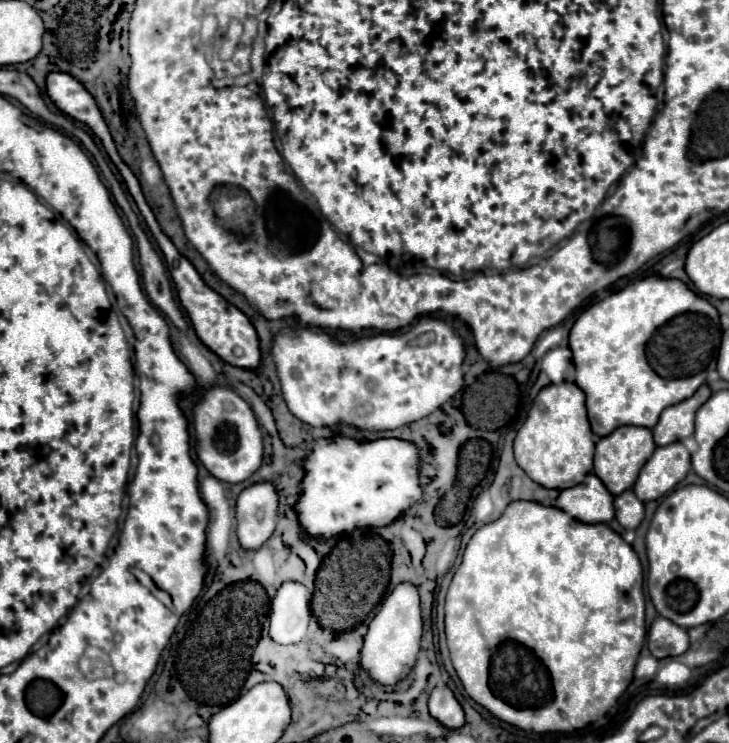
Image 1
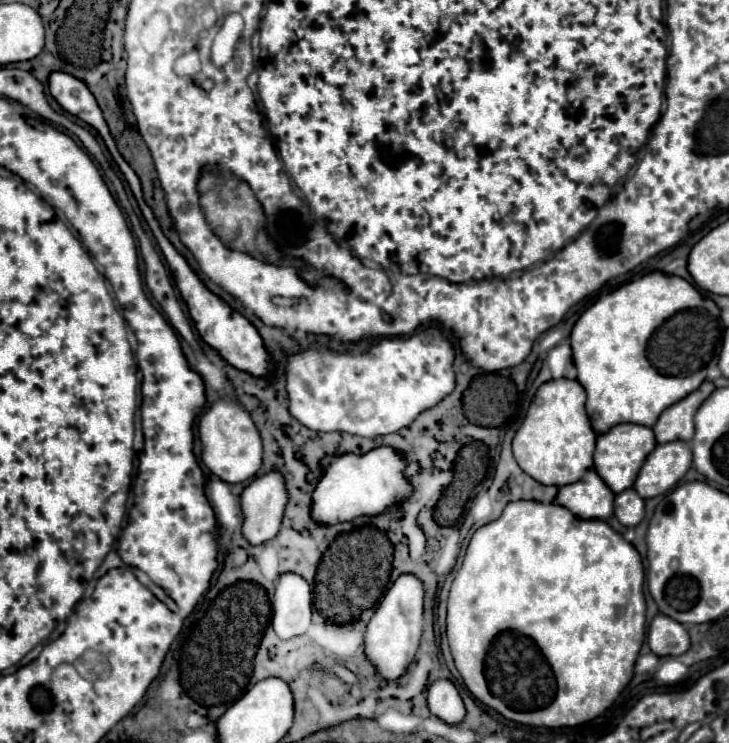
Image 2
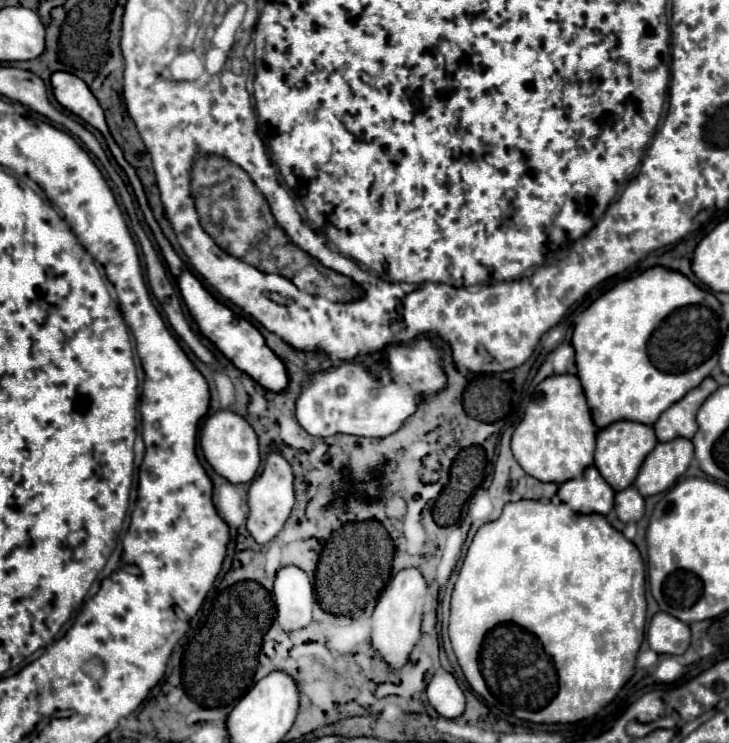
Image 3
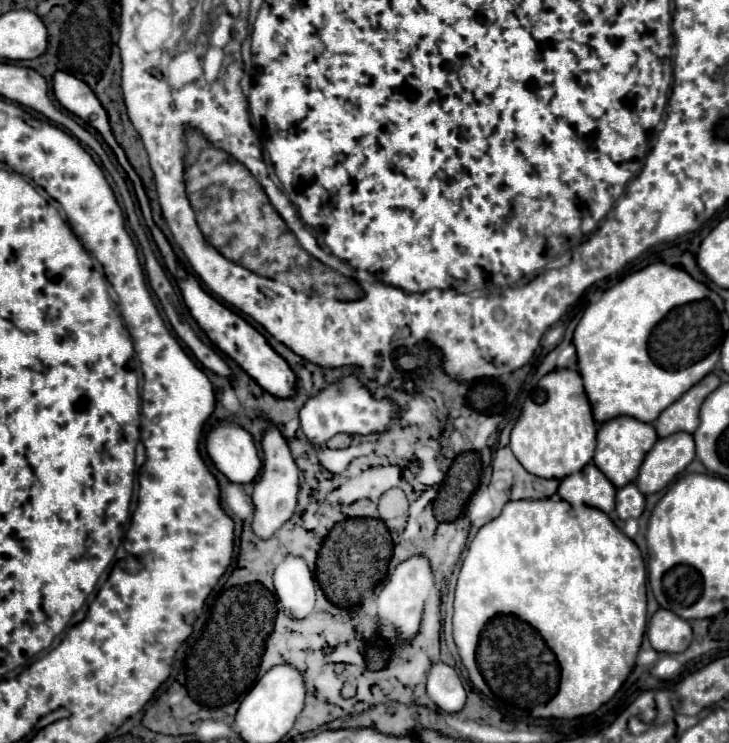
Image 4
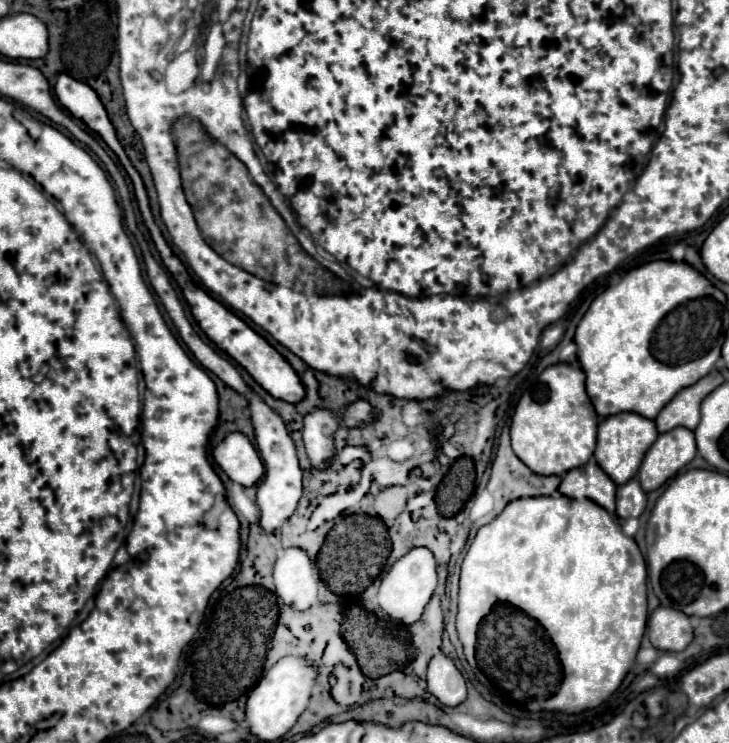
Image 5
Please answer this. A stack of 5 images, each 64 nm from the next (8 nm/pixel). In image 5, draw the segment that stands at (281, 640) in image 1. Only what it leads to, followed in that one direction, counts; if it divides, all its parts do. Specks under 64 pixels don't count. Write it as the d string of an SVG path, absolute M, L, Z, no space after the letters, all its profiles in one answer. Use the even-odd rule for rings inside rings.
M286 548L274 566L276 594L288 606L304 612L316 604L320 574L310 562L308 554L300 548Z

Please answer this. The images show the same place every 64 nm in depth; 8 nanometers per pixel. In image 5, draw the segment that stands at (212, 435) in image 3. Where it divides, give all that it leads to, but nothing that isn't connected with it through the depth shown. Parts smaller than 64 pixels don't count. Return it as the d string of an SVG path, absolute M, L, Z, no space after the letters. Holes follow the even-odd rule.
M242 432L228 434L212 448L212 456L224 474L242 486L254 486L264 474L264 464L258 452Z

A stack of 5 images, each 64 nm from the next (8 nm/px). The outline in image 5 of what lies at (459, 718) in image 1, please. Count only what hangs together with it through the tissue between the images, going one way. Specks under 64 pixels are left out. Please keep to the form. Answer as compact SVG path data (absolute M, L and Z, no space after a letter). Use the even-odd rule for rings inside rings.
M446 654L432 658L428 666L428 690L438 698L440 704L450 708L466 700L466 682Z

